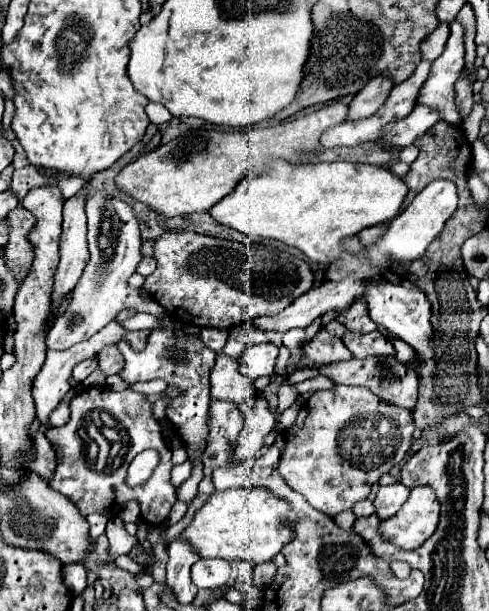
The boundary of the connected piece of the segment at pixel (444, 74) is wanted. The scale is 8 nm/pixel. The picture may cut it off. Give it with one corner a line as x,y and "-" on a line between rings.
453,20
449,24
451,28
451,36
447,40
447,46
443,50
443,54
433,62
431,74
421,90
421,98
419,104
427,104
427,106
439,106
439,110
443,110
443,118
449,124
461,124
459,112
455,110
453,104
453,84
455,78
459,76
459,72
465,66
465,28
459,20

